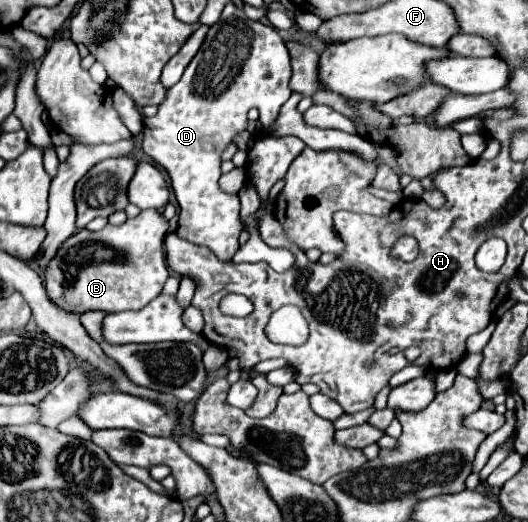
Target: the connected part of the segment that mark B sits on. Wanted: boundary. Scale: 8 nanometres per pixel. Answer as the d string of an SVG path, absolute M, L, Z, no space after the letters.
M144 209L140 215L126 219L122 225L106 225L100 231L88 231L80 229L72 237L68 237L58 253L48 261L44 269L46 289L48 297L62 309L84 313L88 309L102 309L106 313L118 313L118 311L140 311L144 309L154 297L162 293L162 287L168 279L168 263L164 253L164 239L168 233L169 222L164 219L160 211L156 209Z

